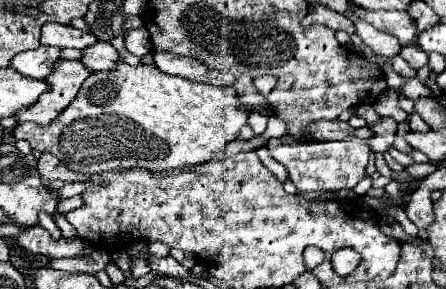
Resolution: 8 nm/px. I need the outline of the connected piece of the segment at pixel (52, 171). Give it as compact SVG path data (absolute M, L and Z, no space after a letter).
M42 153L42 157L38 159L38 171L40 171L42 179L62 179L66 183L70 183L70 181L88 181L88 175L78 175L78 173L66 169L50 153Z

